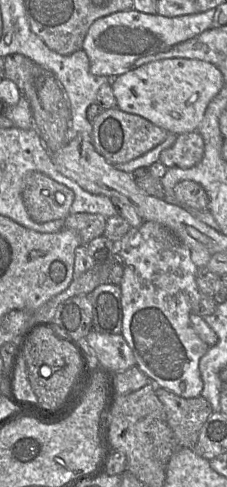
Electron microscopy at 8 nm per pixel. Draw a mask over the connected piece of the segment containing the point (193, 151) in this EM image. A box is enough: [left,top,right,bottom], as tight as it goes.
[159,131,204,169]

